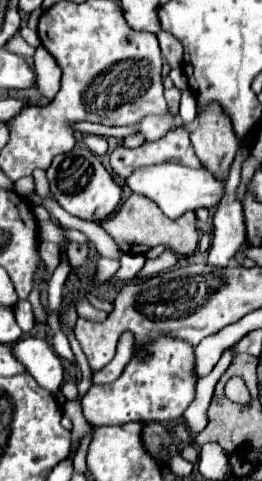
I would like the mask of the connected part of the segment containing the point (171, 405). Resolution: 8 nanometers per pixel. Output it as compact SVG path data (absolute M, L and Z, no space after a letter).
M158 337L146 345L144 357L132 355L122 375L108 385L92 385L82 397L84 417L94 425L122 425L128 421L140 423L170 423L182 417L196 393L198 377L194 373L196 355L188 341L176 337Z

